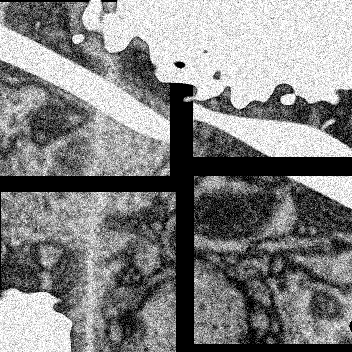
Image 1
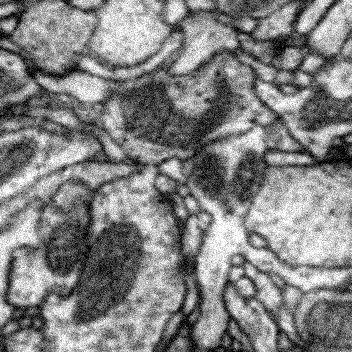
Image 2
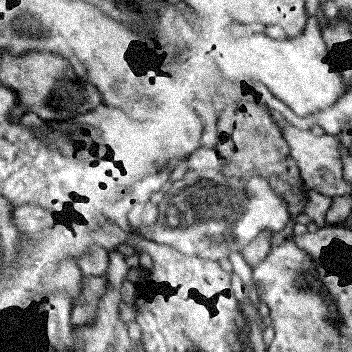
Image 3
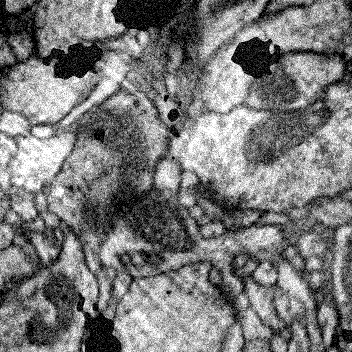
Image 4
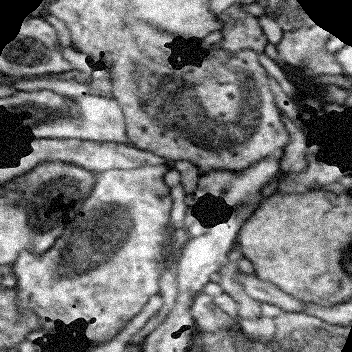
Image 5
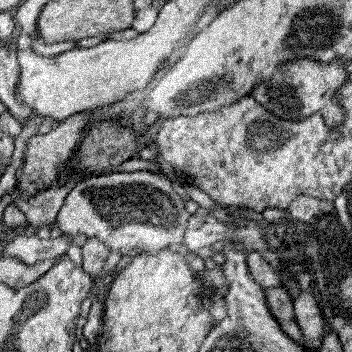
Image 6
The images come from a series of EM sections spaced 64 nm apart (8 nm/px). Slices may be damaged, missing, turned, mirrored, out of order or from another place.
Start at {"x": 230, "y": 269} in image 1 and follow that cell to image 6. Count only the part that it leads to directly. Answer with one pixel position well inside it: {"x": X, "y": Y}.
{"x": 93, "y": 259}

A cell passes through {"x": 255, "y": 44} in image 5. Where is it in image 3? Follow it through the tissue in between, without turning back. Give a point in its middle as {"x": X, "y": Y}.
{"x": 320, "y": 161}

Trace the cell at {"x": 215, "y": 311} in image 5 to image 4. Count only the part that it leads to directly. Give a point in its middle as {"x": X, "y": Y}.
{"x": 291, "y": 298}

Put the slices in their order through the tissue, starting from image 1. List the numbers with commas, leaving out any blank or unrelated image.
1, 6, 3, 4, 2, 5

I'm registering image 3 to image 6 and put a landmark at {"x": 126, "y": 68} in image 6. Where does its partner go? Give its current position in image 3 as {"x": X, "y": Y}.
{"x": 232, "y": 57}

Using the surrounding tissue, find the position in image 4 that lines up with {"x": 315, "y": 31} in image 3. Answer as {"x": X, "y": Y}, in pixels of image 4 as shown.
{"x": 28, "y": 55}

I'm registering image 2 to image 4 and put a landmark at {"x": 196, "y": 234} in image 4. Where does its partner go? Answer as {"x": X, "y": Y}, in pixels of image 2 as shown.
{"x": 212, "y": 208}

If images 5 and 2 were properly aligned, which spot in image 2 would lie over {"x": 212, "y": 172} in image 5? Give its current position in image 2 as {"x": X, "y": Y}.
{"x": 197, "y": 163}

